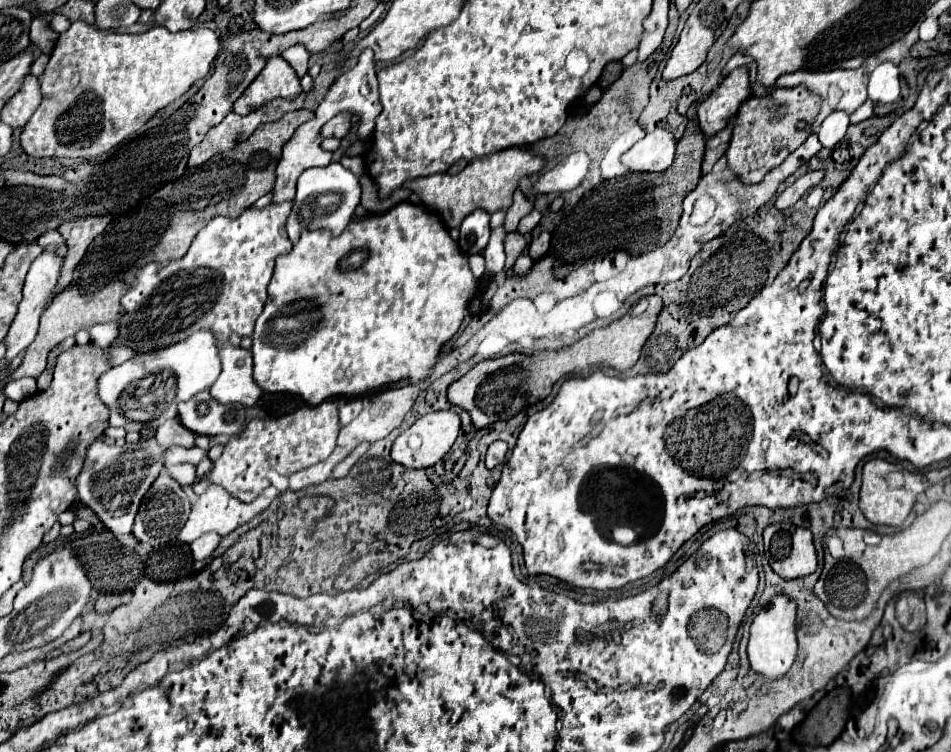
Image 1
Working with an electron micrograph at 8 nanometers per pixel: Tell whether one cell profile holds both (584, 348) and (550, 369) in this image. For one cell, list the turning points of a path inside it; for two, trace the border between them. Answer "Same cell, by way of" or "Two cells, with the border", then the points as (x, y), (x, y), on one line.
Same cell, by way of (568, 361)

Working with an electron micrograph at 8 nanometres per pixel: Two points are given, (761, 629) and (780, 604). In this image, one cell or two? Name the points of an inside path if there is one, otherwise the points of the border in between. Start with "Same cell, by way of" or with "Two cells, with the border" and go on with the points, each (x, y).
Same cell, by way of (777, 621)

